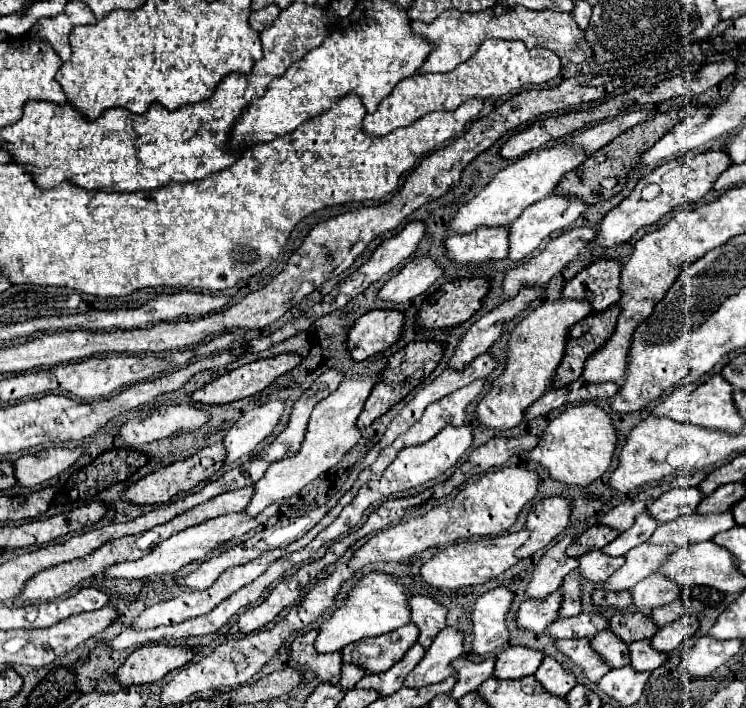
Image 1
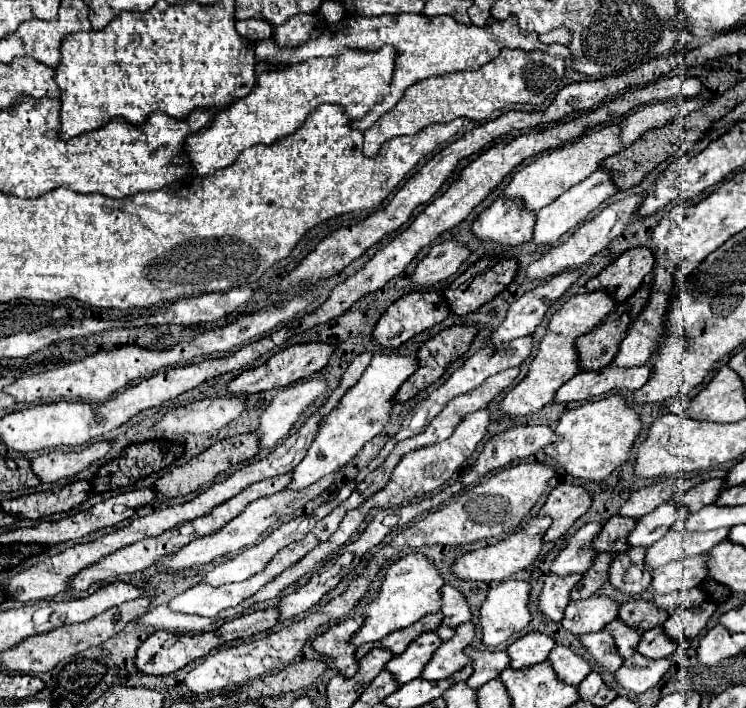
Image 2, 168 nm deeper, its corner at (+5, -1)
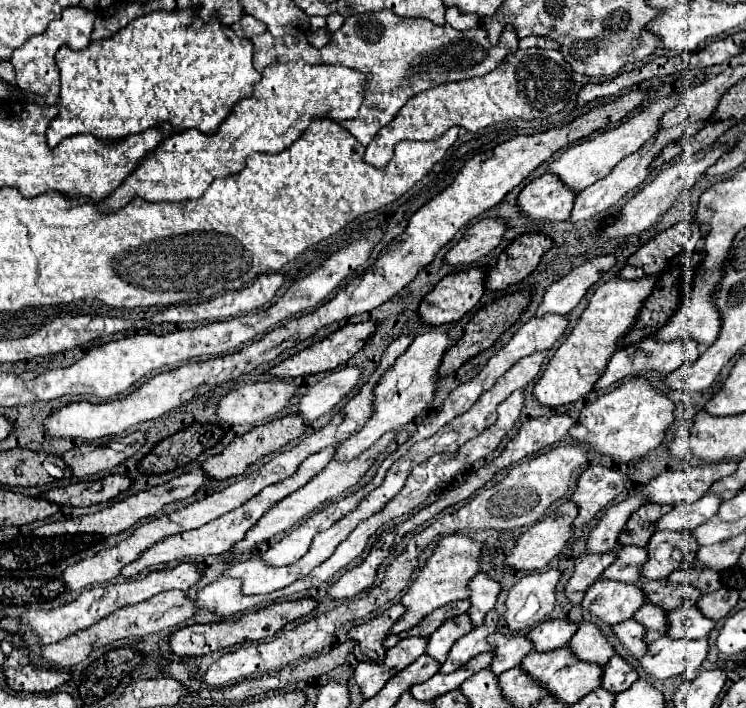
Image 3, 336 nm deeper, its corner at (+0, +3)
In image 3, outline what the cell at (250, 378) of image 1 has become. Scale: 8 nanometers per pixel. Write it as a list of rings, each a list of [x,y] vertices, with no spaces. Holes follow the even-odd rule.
[[[363,322],[363,324],[347,324],[343,328],[339,328],[337,332],[325,336],[323,340],[315,342],[313,346],[305,348],[303,352],[297,352],[293,356],[289,356],[287,360],[283,360],[281,364],[273,366],[271,370],[265,372],[265,376],[271,376],[271,378],[303,378],[303,376],[309,376],[309,374],[317,374],[317,372],[327,372],[327,368],[335,370],[337,366],[345,364],[353,354],[357,354],[365,340],[375,332],[375,326],[373,322]]]

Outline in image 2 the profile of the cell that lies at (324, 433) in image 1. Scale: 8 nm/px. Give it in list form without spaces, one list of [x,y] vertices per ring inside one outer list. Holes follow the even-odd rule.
[[[378,354],[358,380],[358,384],[348,390],[348,394],[342,398],[336,410],[330,412],[328,418],[324,418],[320,432],[316,440],[312,442],[306,458],[294,468],[292,478],[294,482],[288,486],[290,490],[306,488],[314,482],[318,482],[322,476],[332,474],[340,466],[348,464],[360,450],[362,446],[372,440],[376,434],[384,430],[384,426],[390,422],[390,412],[392,412],[392,398],[396,396],[398,388],[418,370],[420,362],[416,356],[402,356],[402,354]]]

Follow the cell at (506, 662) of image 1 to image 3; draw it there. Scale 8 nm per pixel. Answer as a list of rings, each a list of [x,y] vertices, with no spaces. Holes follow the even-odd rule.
[[[547,620],[535,626],[527,638],[533,644],[535,652],[547,652],[547,650],[557,650],[567,646],[571,636],[575,634],[577,624],[567,622],[567,620]]]

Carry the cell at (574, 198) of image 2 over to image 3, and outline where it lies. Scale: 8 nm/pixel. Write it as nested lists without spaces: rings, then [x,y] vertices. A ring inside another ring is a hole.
[[[697,122],[697,124],[679,124],[679,126],[675,126],[675,128],[659,130],[657,134],[653,134],[653,136],[645,142],[645,146],[637,150],[637,154],[631,154],[631,156],[623,158],[623,160],[615,166],[615,170],[611,170],[611,174],[607,174],[607,178],[603,178],[603,180],[591,184],[591,186],[587,186],[585,190],[581,190],[581,192],[575,196],[573,210],[571,210],[571,216],[567,218],[567,222],[577,224],[577,222],[581,222],[581,220],[589,220],[591,216],[595,216],[595,214],[599,214],[599,212],[611,208],[613,204],[617,204],[629,190],[637,188],[639,184],[643,184],[643,182],[649,178],[649,174],[651,174],[651,172],[649,172],[649,162],[651,162],[671,140],[675,140],[675,138],[679,138],[679,136],[683,136],[683,134],[691,136],[691,134],[695,134],[697,130],[701,130],[703,124],[705,124],[705,122]]]

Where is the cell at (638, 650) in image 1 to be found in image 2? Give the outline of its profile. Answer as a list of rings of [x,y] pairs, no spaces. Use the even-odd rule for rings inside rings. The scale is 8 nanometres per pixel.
[[[662,626],[646,630],[638,644],[638,654],[646,654],[646,658],[668,658],[678,650],[678,644],[668,636]]]

